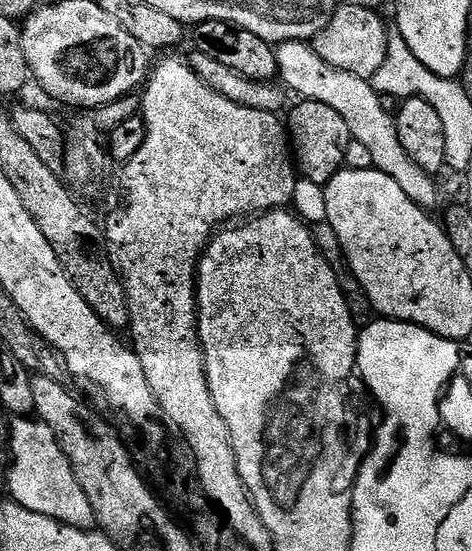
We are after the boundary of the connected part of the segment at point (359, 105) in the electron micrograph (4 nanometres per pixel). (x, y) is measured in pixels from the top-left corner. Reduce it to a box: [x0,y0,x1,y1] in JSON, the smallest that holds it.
[275,40,440,210]

